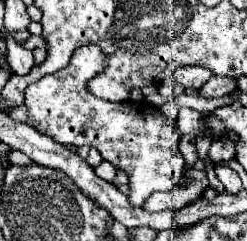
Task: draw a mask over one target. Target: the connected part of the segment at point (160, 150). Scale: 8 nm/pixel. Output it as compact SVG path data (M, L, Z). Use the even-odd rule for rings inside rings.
M80 47L74 51L70 63L64 67L64 71L56 71L52 75L44 75L38 83L32 83L26 89L26 109L28 109L28 119L32 121L32 125L52 137L56 143L62 143L66 147L96 147L102 155L104 161L110 161L116 169L122 169L128 175L128 185L130 185L130 201L132 205L140 207L148 195L152 195L154 191L170 191L182 177L184 173L184 157L180 153L180 131L176 121L170 121L164 113L156 111L156 107L148 105L148 103L110 103L110 101L102 101L98 97L94 97L88 89L86 89L86 81L102 72L102 67L106 63L106 57L100 55L100 49L94 47Z

